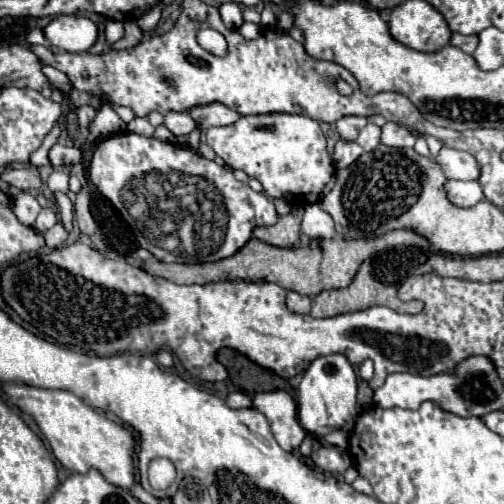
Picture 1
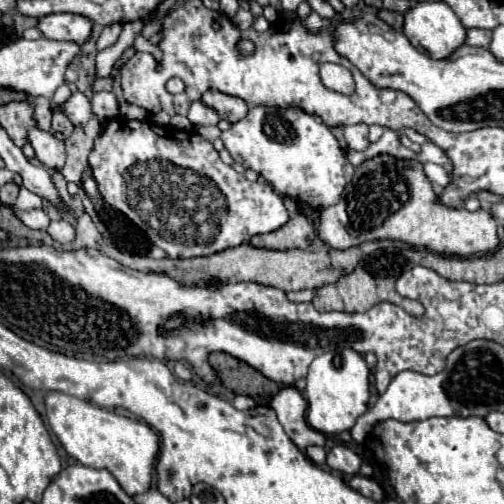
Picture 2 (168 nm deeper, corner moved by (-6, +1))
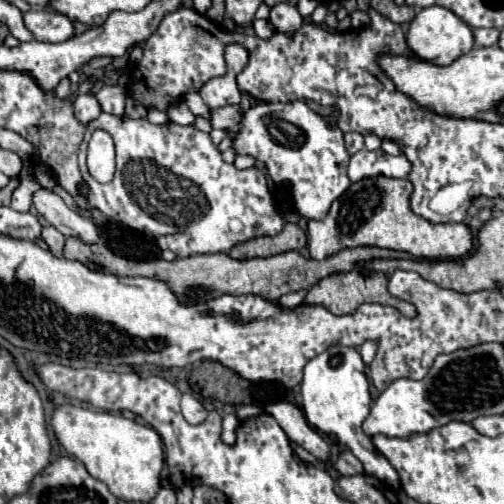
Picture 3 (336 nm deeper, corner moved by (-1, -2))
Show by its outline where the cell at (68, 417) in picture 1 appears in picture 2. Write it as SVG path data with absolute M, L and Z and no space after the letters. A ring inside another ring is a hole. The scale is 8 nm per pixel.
M49 391L45 395L45 409L51 431L73 459L95 469L107 469L127 495L139 495L149 489L153 463L159 451L159 437L147 423L117 415L85 399L57 391Z

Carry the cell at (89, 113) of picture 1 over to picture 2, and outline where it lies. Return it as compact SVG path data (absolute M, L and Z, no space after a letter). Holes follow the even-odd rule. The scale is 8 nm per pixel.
M101 91L101 93L95 93L93 99L91 99L91 107L93 107L93 113L105 121L109 119L115 119L119 115L119 109L117 109L117 99L111 91Z

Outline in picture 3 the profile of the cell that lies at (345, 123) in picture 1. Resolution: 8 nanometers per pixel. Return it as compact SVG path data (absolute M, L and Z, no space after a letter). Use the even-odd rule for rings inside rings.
M348 132L344 136L346 140L346 148L348 148L348 154L354 154L354 152L360 152L364 148L364 136L358 134L358 132Z

